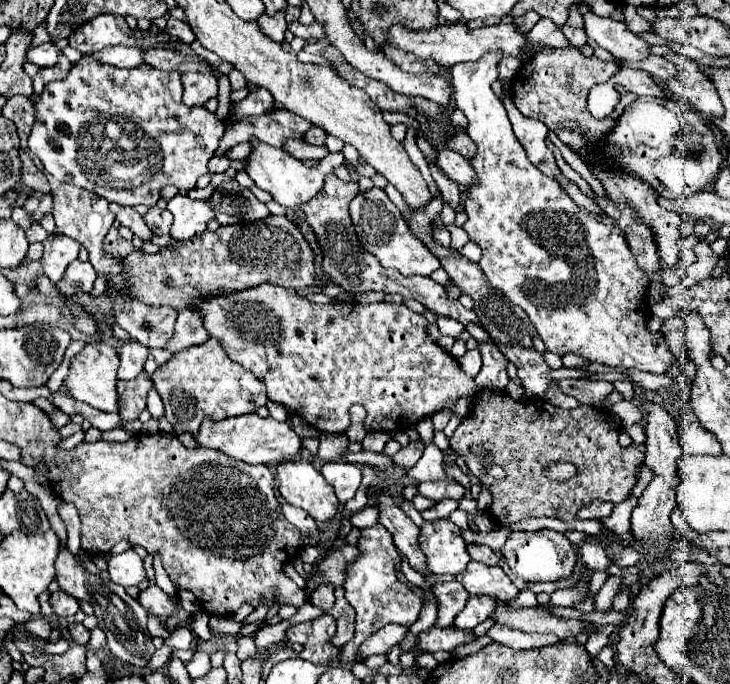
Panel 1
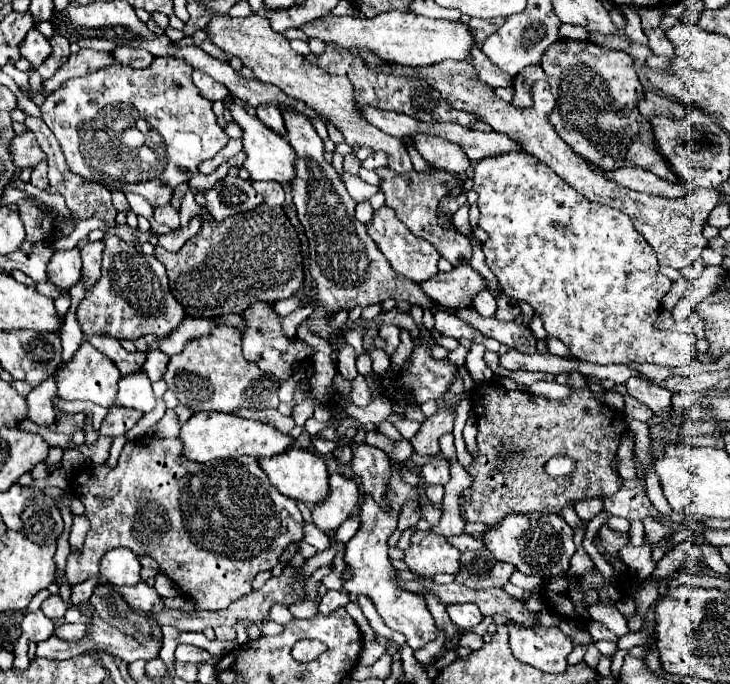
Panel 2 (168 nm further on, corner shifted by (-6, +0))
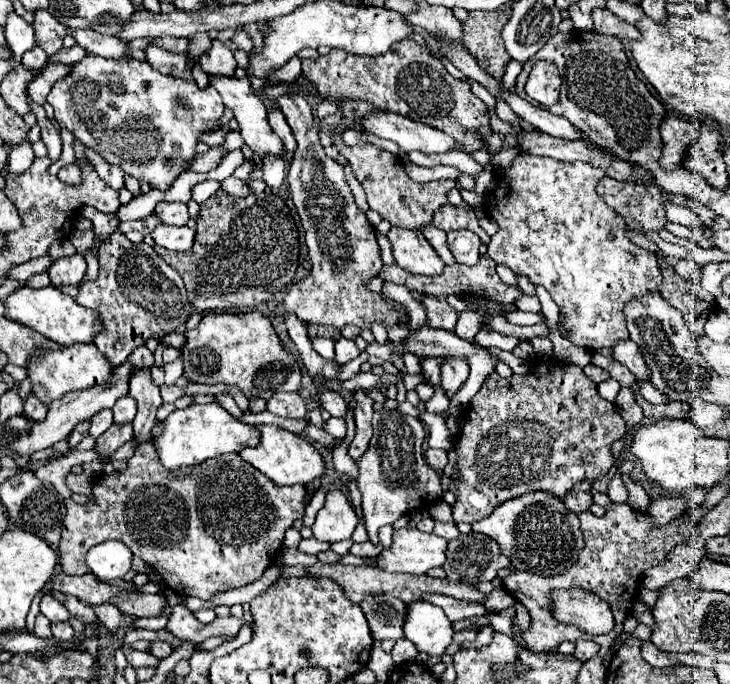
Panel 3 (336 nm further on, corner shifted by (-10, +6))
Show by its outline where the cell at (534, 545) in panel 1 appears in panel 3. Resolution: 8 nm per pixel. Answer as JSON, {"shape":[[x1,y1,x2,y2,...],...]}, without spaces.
{"shape":[[531,492,527,496,507,500,487,518,473,522,471,528,493,538,517,570,541,576,555,576,571,568,585,546,577,514,567,510,561,498,547,492]]}

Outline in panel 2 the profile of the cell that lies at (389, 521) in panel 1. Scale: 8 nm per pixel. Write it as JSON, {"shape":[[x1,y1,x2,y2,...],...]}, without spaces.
{"shape":[[349,442,351,446,351,470,361,478,363,490,375,494,375,498,383,498,383,490,387,488,387,474,389,474,389,458,377,446,367,442]]}

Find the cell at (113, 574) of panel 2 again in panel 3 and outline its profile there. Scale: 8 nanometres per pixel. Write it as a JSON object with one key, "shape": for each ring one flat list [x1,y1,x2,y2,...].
{"shape":[[103,542,87,552,87,566,101,580,121,580,131,570,131,562,131,550,119,542]]}

